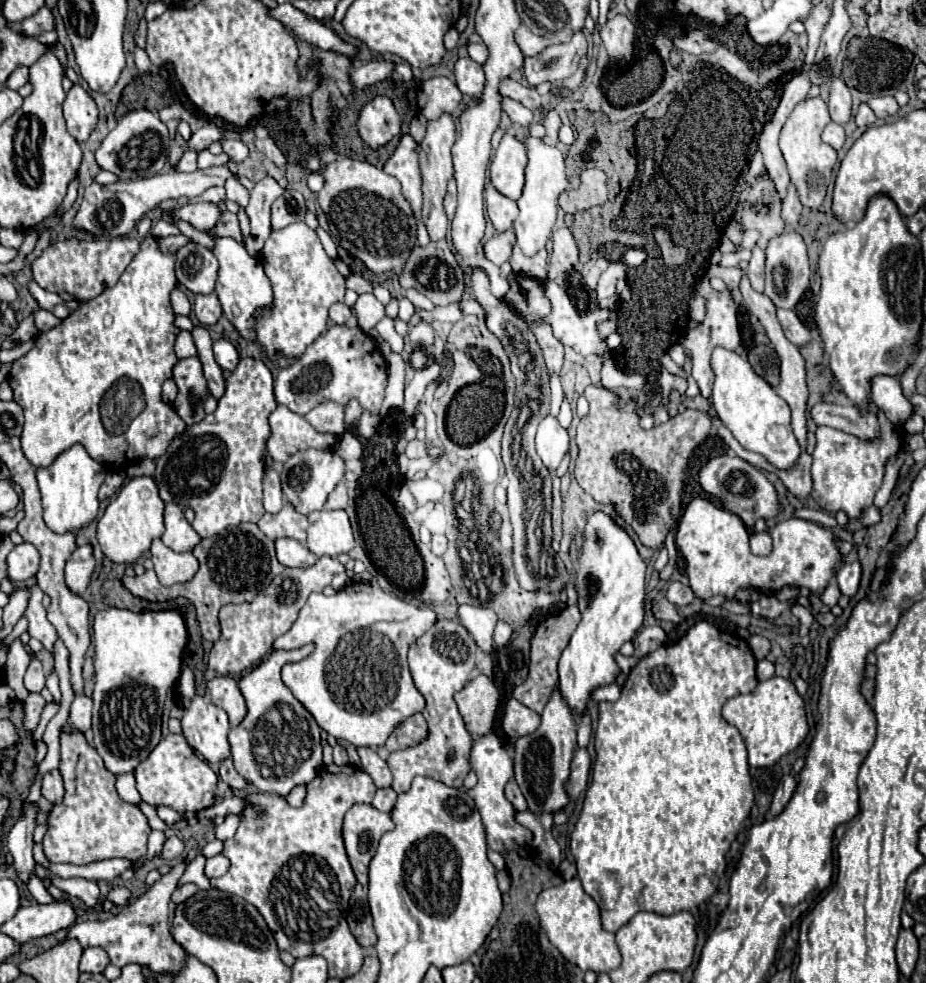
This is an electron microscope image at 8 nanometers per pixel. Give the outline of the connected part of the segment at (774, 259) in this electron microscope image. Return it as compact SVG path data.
M787 231L775 239L769 241L767 249L767 281L765 281L765 295L773 301L775 307L779 309L795 309L799 299L803 297L805 289L809 287L809 259L807 259L807 249L799 233Z

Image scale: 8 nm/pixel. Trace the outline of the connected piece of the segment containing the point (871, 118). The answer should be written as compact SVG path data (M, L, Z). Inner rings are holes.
M861 103L857 107L857 111L855 111L855 123L857 123L857 127L871 127L871 125L875 125L875 121L877 121L877 117L871 111L871 107L867 103Z

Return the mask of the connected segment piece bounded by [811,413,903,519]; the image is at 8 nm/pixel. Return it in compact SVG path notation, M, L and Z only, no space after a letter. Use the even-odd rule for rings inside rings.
M879 413L881 423L881 439L877 443L863 443L853 435L847 435L843 431L831 429L831 427L819 427L817 429L817 445L813 451L813 491L811 497L819 503L821 509L837 513L845 511L849 519L859 519L863 511L873 505L873 495L883 483L885 473L885 461L895 455L903 443L903 427L895 427L883 413Z

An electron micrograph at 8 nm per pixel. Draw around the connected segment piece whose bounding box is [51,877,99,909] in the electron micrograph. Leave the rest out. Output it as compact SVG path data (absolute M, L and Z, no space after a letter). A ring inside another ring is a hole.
M73 877L73 879L51 879L51 883L55 887L59 887L61 891L65 891L69 897L75 897L75 899L81 899L89 909L97 905L99 901L99 887L95 881L89 881L89 879L79 879L79 877Z

